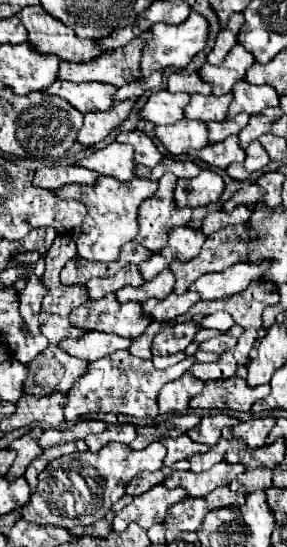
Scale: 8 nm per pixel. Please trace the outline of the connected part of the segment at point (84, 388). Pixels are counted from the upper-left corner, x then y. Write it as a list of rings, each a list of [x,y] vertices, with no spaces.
[[[127,350],[113,352],[111,356],[103,356],[103,358],[91,362],[87,366],[87,372],[67,392],[65,420],[73,422],[85,414],[95,414],[95,412],[127,414],[127,416],[135,416],[135,418],[155,418],[159,390],[167,382],[177,380],[183,372],[187,372],[187,368],[193,363],[193,356],[189,356],[187,360],[179,362],[171,368],[157,370],[151,360],[139,360],[139,358],[131,356]]]

